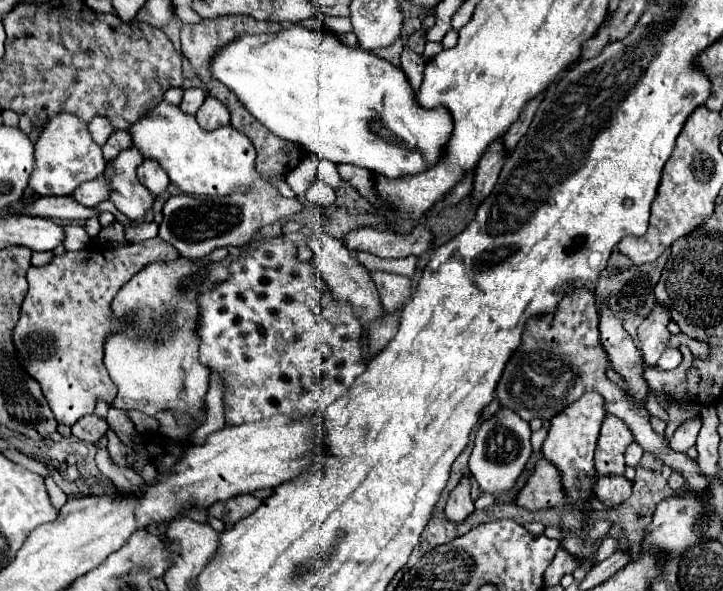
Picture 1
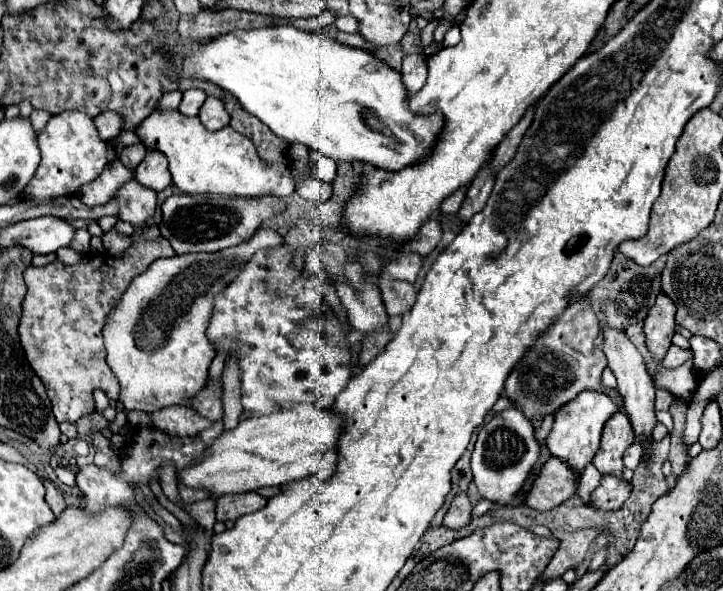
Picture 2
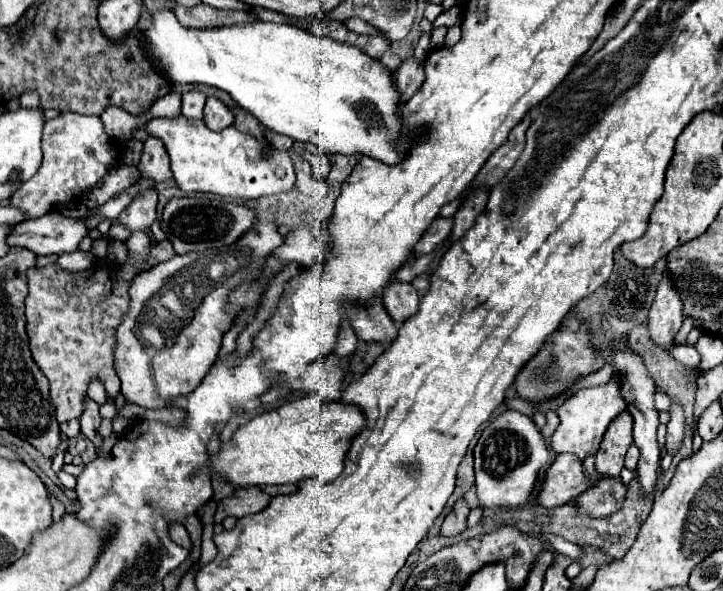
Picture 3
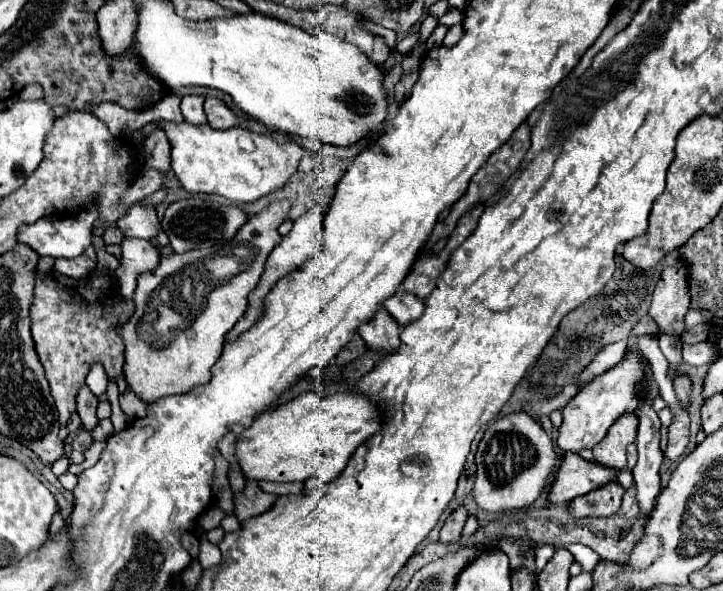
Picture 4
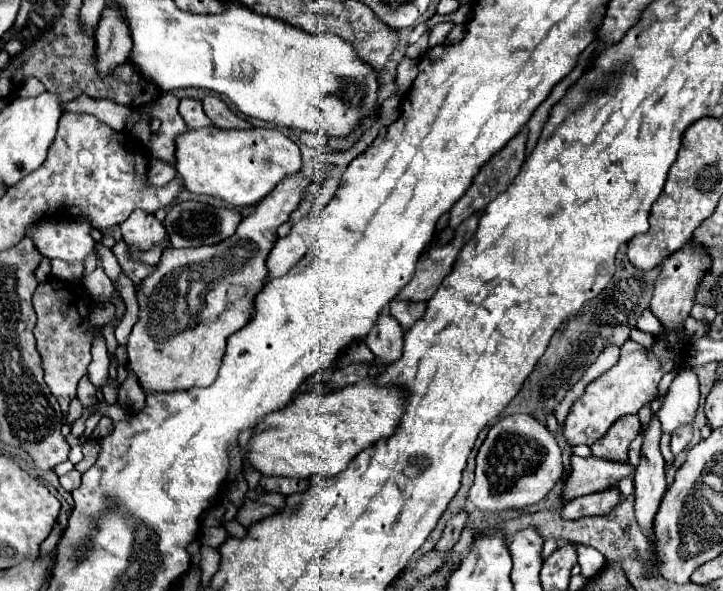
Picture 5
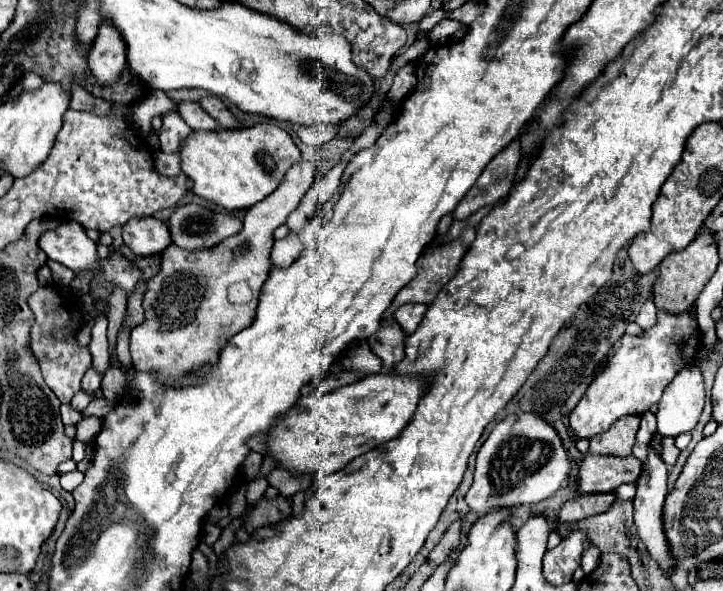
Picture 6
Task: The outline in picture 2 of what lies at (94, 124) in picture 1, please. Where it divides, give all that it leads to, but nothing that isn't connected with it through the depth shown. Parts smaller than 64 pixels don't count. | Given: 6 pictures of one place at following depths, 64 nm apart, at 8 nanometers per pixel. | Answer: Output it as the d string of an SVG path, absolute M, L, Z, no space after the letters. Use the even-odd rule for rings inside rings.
M106 110L102 112L98 118L94 118L96 124L98 124L98 130L100 130L100 136L102 140L112 140L112 138L118 138L120 132L124 130L124 124L122 124L122 116L112 110Z

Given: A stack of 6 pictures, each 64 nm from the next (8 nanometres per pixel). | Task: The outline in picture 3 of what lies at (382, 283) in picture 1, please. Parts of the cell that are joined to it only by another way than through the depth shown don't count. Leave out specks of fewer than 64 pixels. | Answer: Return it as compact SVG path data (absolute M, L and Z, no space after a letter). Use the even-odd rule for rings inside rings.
M392 282L392 286L386 288L382 302L388 314L394 318L394 322L406 322L410 316L418 312L420 306L420 298L416 290L412 288L412 284L404 284L404 282Z

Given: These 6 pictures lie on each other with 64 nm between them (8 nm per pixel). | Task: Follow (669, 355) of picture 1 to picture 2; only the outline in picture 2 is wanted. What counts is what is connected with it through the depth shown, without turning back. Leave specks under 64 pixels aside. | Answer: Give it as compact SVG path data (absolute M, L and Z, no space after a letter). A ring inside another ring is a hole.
M670 346L668 348L668 354L664 356L664 360L662 360L662 364L666 366L666 368L678 368L678 366L682 366L684 362L688 362L692 358L692 350L682 350L682 348L678 348L678 346Z

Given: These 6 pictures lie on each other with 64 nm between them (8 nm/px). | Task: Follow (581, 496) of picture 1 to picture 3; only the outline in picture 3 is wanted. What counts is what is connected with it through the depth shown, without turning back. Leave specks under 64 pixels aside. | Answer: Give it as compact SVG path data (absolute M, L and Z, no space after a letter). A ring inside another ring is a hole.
M614 374L606 384L600 386L592 386L592 388L584 388L578 390L574 396L570 396L560 408L558 408L558 416L560 416L560 426L556 428L556 432L552 434L552 448L556 452L574 452L576 456L580 456L584 460L586 454L594 454L596 448L602 442L602 436L608 428L608 424L622 414L624 410L628 410L628 402L622 396L622 380L618 374Z

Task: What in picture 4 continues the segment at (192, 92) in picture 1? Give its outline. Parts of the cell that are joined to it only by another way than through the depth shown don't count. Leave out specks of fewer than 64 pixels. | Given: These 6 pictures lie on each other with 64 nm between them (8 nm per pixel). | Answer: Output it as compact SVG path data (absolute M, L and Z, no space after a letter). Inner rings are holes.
M184 96L182 104L180 104L184 120L190 124L196 124L196 126L206 124L206 114L204 114L202 104L204 104L204 98L200 98L200 96Z

